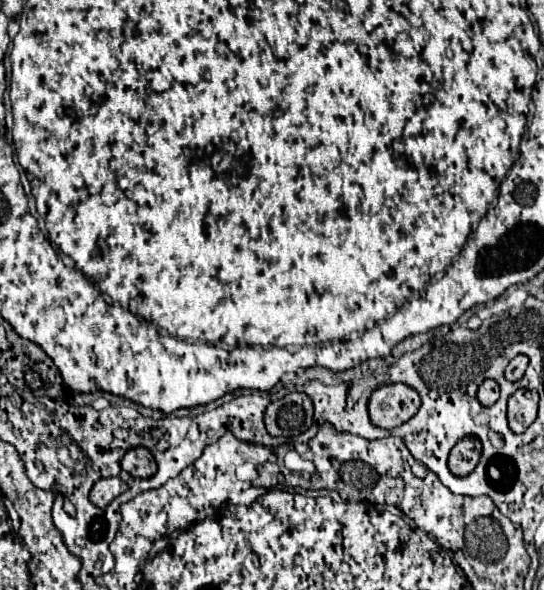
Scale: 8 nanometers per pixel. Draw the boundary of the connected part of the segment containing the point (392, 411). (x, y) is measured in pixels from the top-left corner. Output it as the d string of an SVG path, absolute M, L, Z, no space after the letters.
M402 383L382 385L372 391L368 401L370 423L382 429L394 429L416 415L420 407L418 393Z

